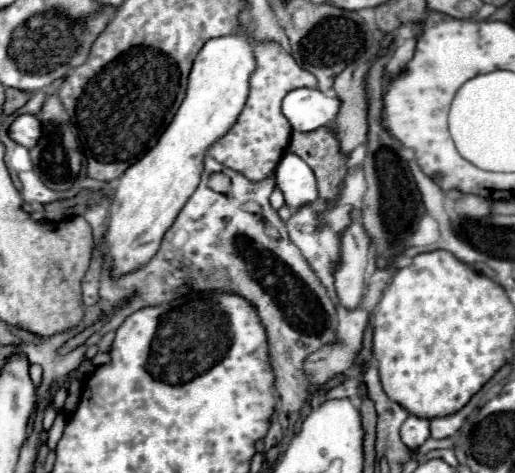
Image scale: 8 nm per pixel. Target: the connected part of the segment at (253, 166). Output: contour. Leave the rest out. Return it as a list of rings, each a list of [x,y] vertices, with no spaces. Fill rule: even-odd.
[[[252,40],[256,58],[256,70],[250,76],[250,94],[244,110],[240,112],[234,126],[208,148],[208,156],[246,176],[250,182],[268,178],[290,144],[292,126],[280,110],[284,96],[296,88],[316,88],[316,78],[308,70],[302,70],[292,54],[288,54],[278,42]]]

